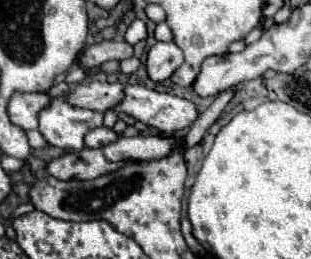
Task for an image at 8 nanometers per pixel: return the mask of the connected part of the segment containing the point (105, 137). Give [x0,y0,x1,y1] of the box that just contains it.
[85,125,117,147]

